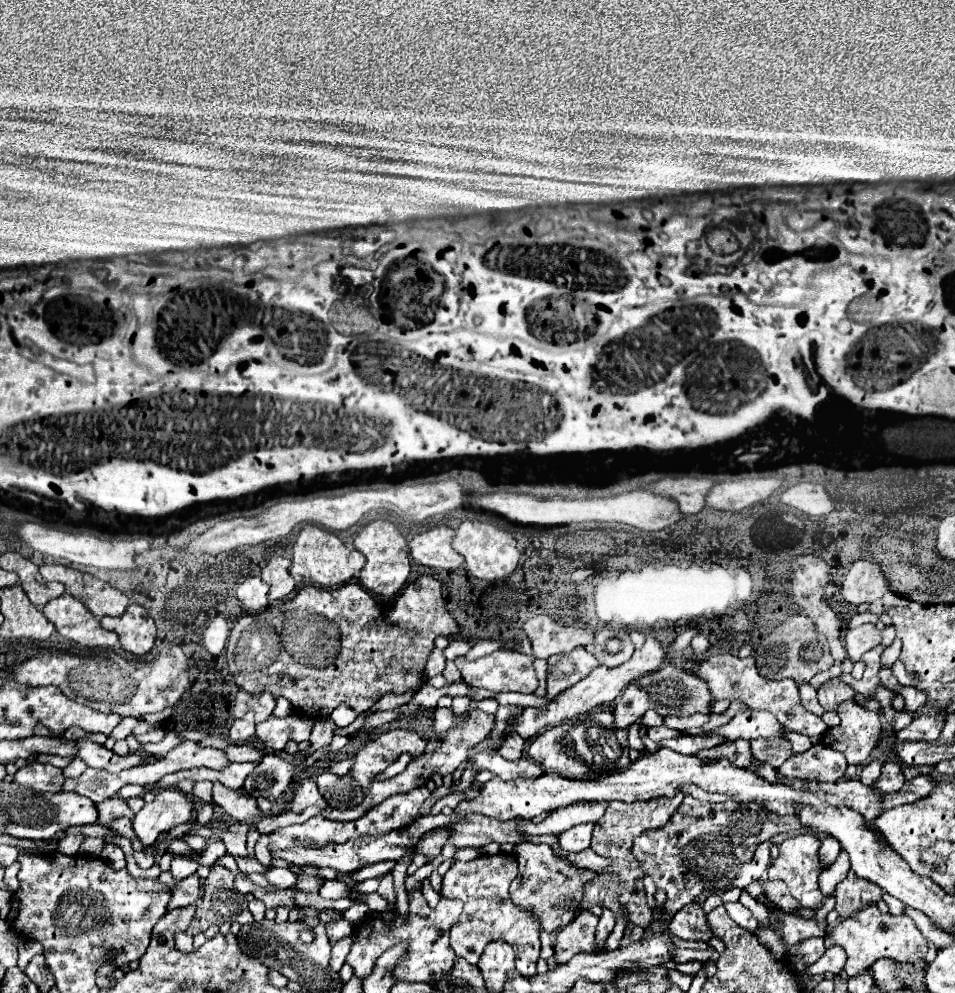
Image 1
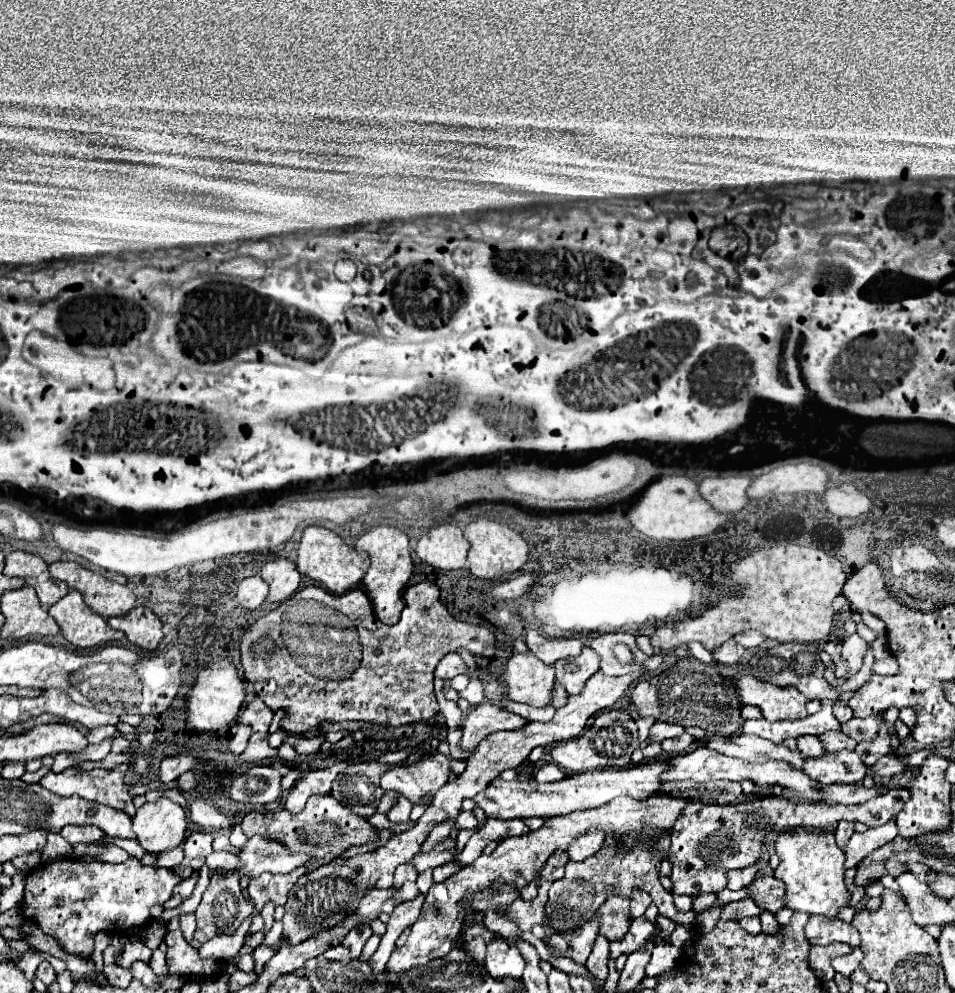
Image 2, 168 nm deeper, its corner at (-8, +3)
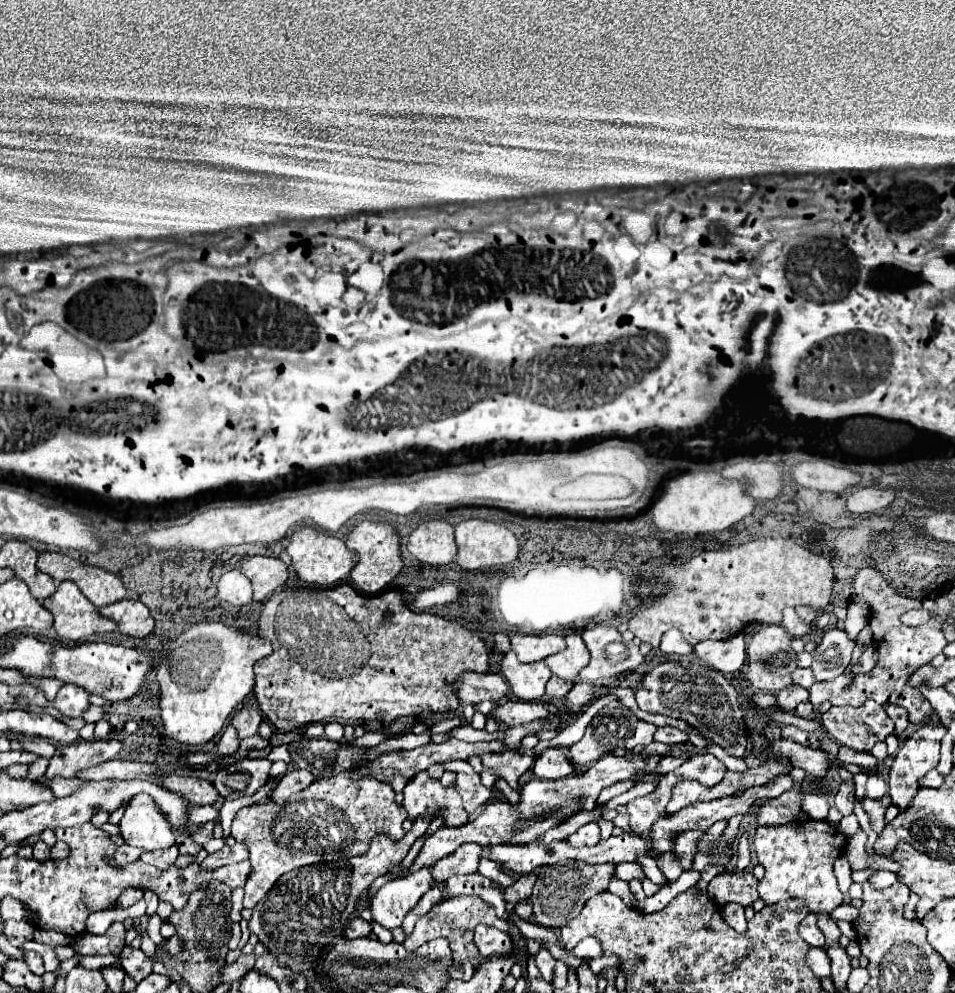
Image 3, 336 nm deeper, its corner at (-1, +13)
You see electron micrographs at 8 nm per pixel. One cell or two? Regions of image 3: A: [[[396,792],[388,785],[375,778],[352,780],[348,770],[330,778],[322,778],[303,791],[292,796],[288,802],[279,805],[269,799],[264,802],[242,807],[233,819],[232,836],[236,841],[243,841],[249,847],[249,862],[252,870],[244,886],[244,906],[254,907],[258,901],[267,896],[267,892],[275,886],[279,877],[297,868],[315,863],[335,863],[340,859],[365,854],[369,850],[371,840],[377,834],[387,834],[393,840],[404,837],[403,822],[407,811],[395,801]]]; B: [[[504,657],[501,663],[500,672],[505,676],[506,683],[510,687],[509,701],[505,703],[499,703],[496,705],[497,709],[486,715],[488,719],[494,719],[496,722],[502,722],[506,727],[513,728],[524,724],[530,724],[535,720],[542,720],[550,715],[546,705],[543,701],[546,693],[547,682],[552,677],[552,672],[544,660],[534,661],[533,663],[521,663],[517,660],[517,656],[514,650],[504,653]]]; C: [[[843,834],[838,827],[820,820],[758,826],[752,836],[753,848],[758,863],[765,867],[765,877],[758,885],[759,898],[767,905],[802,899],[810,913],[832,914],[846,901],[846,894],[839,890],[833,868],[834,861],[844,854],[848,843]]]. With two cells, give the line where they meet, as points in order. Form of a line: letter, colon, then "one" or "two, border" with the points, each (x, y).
A: one
B: two, border (510, 696), (525, 701), (542, 700)
C: one

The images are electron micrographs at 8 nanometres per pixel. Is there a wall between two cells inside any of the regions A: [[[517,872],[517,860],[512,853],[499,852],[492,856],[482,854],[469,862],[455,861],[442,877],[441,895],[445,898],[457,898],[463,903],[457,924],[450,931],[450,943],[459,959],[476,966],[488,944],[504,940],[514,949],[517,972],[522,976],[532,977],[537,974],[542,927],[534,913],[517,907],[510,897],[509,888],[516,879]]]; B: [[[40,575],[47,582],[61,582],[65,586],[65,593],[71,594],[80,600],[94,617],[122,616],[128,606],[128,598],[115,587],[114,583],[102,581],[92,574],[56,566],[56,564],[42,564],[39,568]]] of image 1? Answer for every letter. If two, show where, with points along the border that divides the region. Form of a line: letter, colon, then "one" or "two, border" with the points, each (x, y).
A: one
B: one

